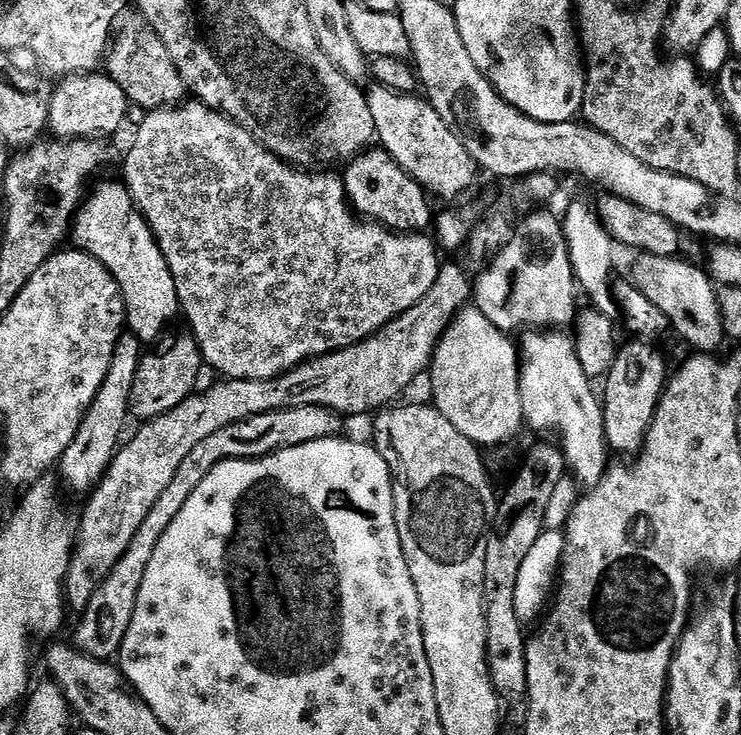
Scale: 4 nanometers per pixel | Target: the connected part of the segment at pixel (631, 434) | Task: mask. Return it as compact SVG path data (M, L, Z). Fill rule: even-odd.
M634 342L617 351L616 357L612 359L612 365L602 377L604 383L604 428L602 424L602 440L609 444L616 452L635 453L643 443L643 437L651 423L652 415L656 412L656 404L660 400L660 394L664 391L666 383L665 373L660 373L664 366L660 362L660 356L651 348L648 342Z

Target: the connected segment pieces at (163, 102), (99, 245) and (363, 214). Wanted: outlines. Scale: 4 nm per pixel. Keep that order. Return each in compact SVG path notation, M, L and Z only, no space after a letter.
M125 19L124 29L121 32L119 29L111 41L106 53L107 76L122 86L122 94L126 94L129 105L136 107L137 104L143 110L155 110L181 103L185 99L186 89L166 46L143 19L135 19Z
M108 180L87 193L70 229L70 240L79 251L89 252L116 280L126 317L126 328L141 342L156 340L164 327L180 312L174 278L148 229L143 216L134 210L132 196L123 183Z
M379 146L369 147L347 161L342 183L347 203L357 217L379 224L397 234L416 234L431 225L434 211L428 205L426 193L416 180L397 167L392 157Z

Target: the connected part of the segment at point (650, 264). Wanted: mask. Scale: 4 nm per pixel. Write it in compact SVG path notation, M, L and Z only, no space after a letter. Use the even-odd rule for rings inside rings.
M640 254L637 257L632 264L631 287L662 310L671 331L676 331L692 350L700 354L713 353L716 350L714 348L722 342L725 343L724 329L720 327L719 309L715 306L714 288L701 269L700 273L698 269L683 264L683 259L670 256Z

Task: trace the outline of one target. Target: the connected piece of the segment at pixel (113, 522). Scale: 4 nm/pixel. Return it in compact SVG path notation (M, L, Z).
M447 262L441 263L440 276L436 279L436 284L433 288L428 291L426 295L420 299L420 301L414 306L410 306L410 310L406 310L401 316L396 316L386 326L382 326L377 332L368 336L364 340L359 340L357 344L352 344L349 348L339 348L336 352L328 352L324 356L314 356L311 360L306 360L304 363L299 364L297 368L291 368L288 372L281 373L280 376L275 376L269 380L230 380L227 378L217 379L217 384L212 384L204 393L195 392L188 396L182 402L178 404L173 410L168 411L166 414L159 415L158 418L145 421L141 426L140 430L126 443L123 443L116 453L115 458L111 462L111 466L108 467L104 473L103 478L91 491L91 494L81 516L80 516L80 532L75 533L74 536L74 547L71 550L71 556L68 559L67 571L63 574L63 591L66 593L67 599L70 601L77 600L77 605L83 606L85 602L90 598L90 594L100 584L101 580L104 579L104 573L110 571L113 565L116 564L118 558L126 552L126 546L130 544L132 538L138 526L142 524L142 518L146 518L146 514L150 512L150 508L154 506L154 502L160 497L160 493L165 490L167 484L169 484L174 472L178 470L180 464L182 464L184 458L192 452L192 448L202 442L203 438L206 438L210 434L214 434L217 430L222 430L226 426L230 426L234 422L242 422L246 418L254 418L258 414L266 414L267 412L273 412L274 410L282 410L283 408L297 408L298 406L322 406L328 408L330 411L339 414L341 417L347 418L347 416L360 416L363 412L371 413L373 410L383 409L385 406L391 405L392 400L395 396L400 396L416 379L419 378L420 372L427 373L429 371L432 355L436 352L436 343L440 340L440 336L448 328L448 325L452 321L452 317L460 311L461 308L465 307L469 303L472 294L473 281L468 280L468 276L459 268L456 264L447 264Z

